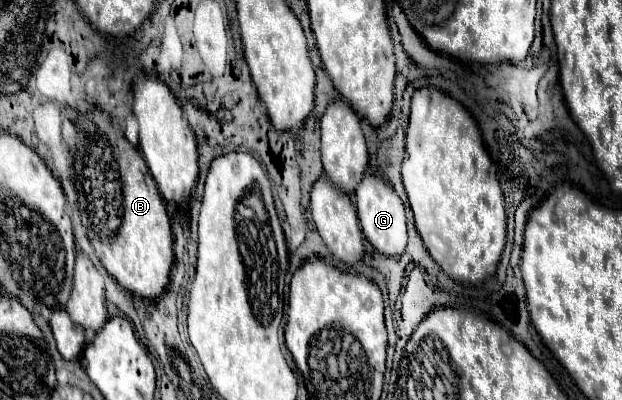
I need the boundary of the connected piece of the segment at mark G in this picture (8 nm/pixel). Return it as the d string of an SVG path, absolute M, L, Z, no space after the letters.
M365 174L359 188L355 190L355 208L363 234L371 242L371 246L383 256L399 258L407 246L407 228L405 228L405 208L393 186L377 178L375 174Z

